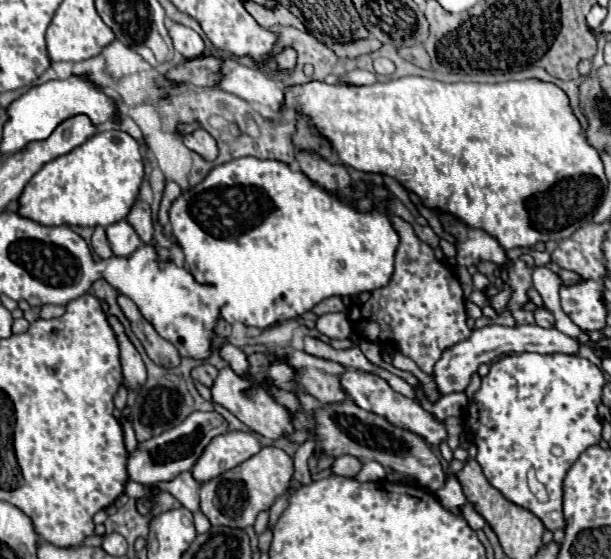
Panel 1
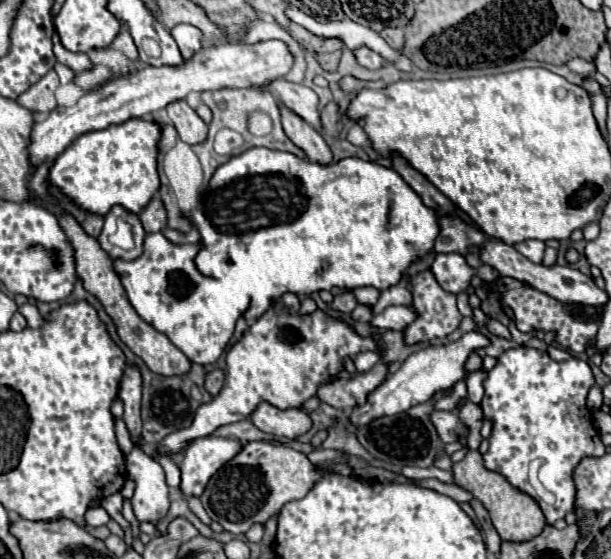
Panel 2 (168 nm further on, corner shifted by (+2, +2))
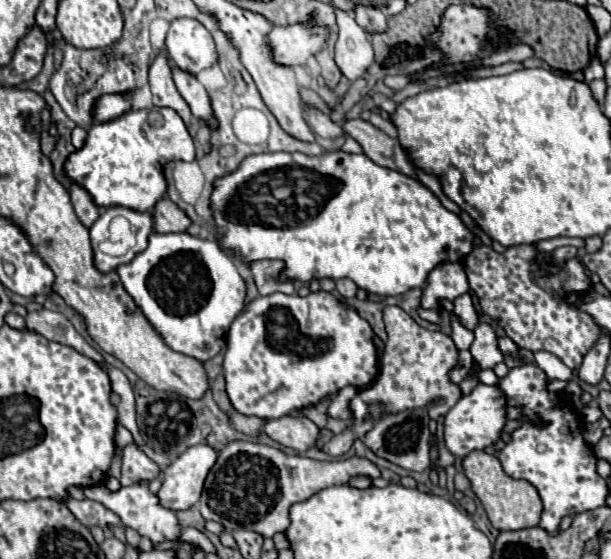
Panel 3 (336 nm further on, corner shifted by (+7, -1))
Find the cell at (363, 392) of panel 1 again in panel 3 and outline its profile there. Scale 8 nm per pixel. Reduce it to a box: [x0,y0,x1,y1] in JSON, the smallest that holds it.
[443,383,507,457]

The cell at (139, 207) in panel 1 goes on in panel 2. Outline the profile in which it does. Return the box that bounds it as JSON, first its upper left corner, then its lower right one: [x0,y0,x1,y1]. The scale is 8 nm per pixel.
[138,198,166,232]

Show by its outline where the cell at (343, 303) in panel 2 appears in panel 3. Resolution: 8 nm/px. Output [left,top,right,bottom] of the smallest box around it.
[337,279,357,299]

